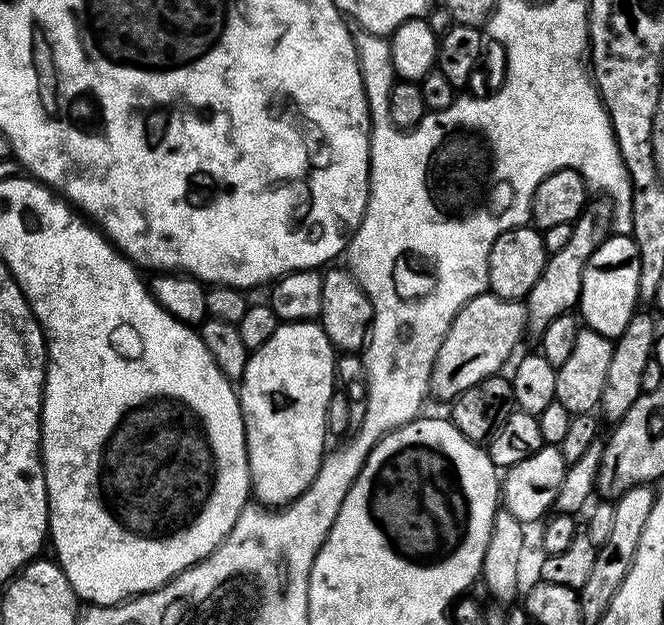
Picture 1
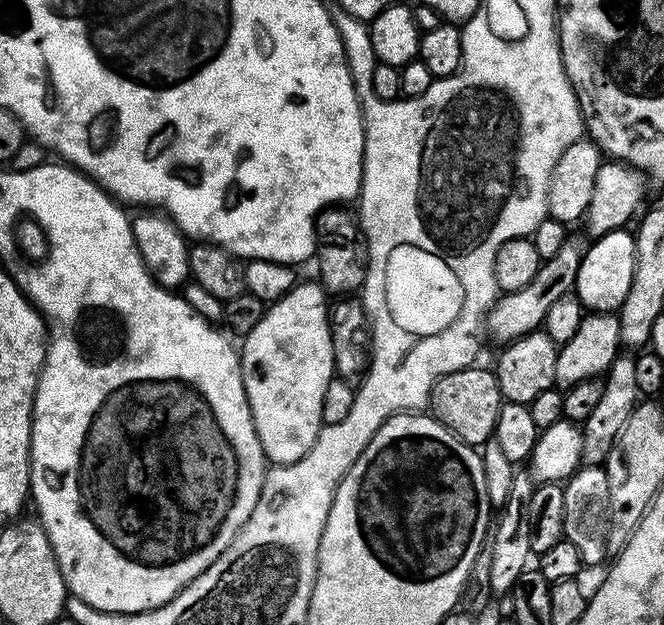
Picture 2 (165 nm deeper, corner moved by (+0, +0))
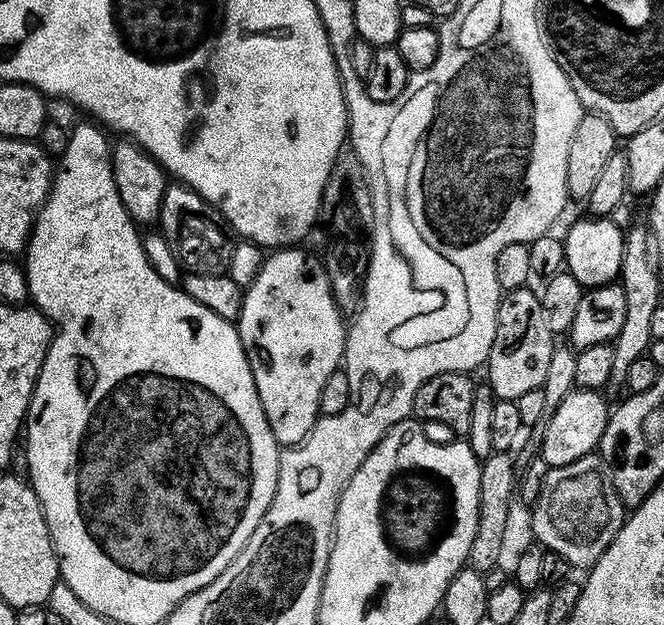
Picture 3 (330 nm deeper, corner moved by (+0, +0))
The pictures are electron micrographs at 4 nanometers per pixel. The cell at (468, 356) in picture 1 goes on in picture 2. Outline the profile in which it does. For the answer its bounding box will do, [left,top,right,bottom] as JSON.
[486,234,585,342]

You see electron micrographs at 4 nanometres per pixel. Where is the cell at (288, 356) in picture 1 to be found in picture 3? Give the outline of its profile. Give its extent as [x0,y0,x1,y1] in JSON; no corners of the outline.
[238,246,346,446]

